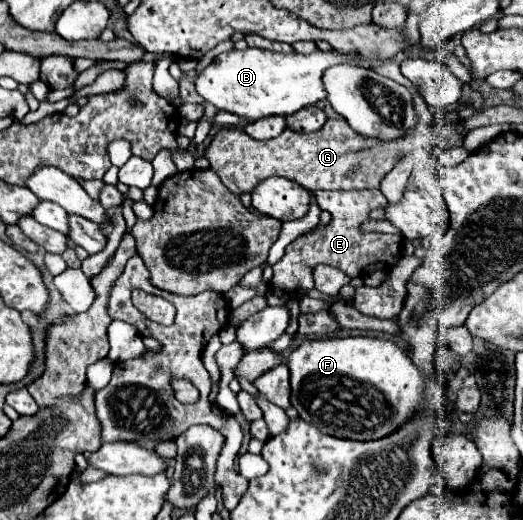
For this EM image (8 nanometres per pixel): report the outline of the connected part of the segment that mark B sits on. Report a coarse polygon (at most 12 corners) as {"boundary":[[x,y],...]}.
{"boundary":[[248,47],[218,55],[196,91],[248,121],[326,99],[322,75],[354,57]]}

